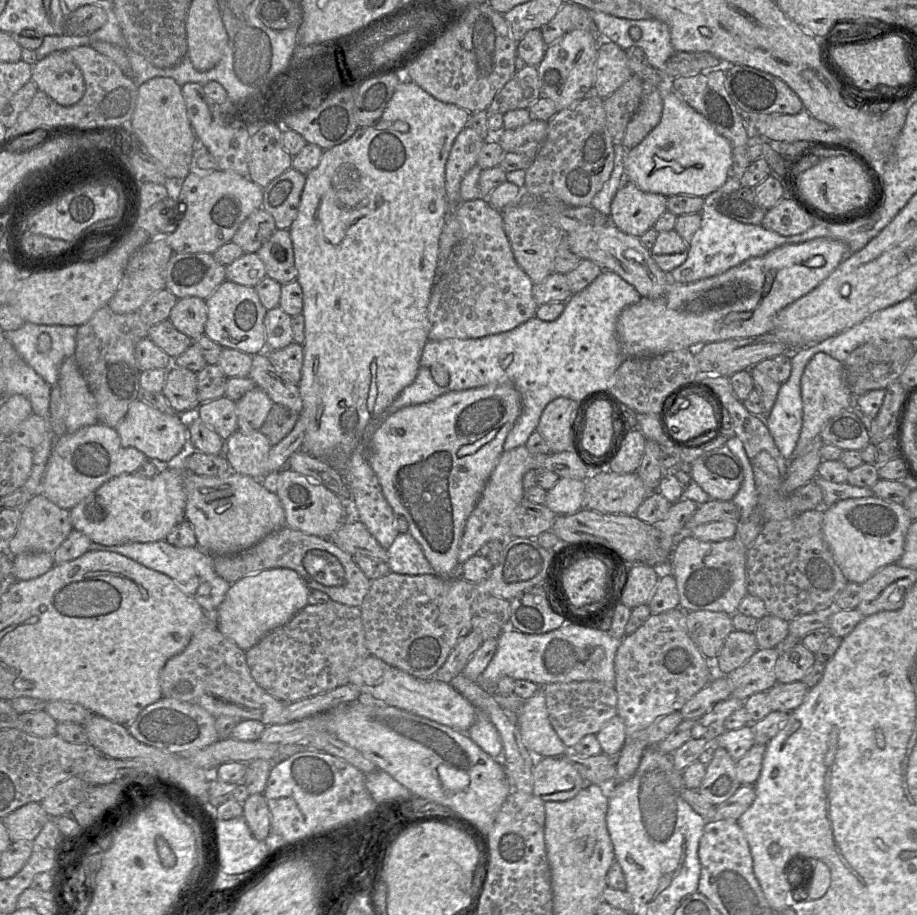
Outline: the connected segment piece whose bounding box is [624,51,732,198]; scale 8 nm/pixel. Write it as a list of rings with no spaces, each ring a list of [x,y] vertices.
[[[627,51],[627,56],[632,76],[636,76],[642,82],[651,83],[655,89],[661,92],[663,110],[659,124],[648,133],[641,143],[626,151],[624,157],[625,181],[632,182],[642,191],[658,193],[666,197],[685,194],[705,198],[712,192],[717,191],[723,186],[731,173],[732,146],[730,142],[720,135],[703,115],[672,91],[673,80],[662,79],[662,72],[655,70],[649,64],[644,65],[639,62],[631,51]]]

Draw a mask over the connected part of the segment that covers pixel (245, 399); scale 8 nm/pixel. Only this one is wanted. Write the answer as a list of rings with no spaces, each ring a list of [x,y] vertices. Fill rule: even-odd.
[[[259,387],[244,394],[236,401],[238,429],[243,433],[259,431],[274,402]]]

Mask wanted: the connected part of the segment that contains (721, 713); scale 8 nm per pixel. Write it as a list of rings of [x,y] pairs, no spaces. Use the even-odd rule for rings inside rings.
[[[735,697],[717,702],[706,714],[695,720],[692,727],[692,739],[704,738],[714,742],[724,733],[724,722],[734,711],[743,707],[744,701]]]

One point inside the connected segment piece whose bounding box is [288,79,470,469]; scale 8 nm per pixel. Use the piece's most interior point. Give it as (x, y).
(366, 237)

